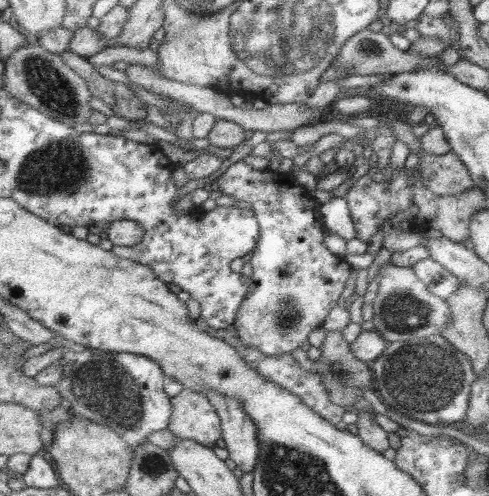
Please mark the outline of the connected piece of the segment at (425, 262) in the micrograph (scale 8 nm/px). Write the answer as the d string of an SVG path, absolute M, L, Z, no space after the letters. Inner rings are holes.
M430 257L422 259L412 269L420 281L426 285L426 288L442 299L452 295L462 285L462 281L459 278L450 274L442 265L439 265Z

